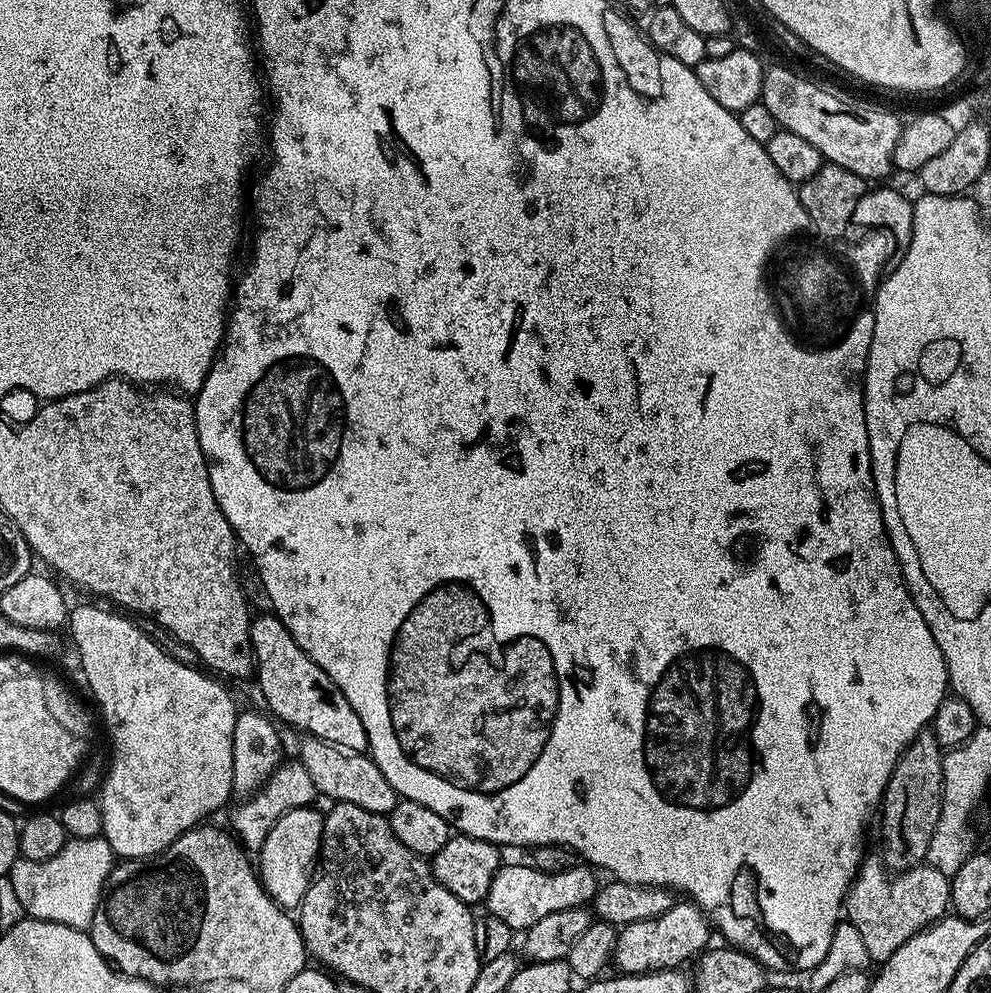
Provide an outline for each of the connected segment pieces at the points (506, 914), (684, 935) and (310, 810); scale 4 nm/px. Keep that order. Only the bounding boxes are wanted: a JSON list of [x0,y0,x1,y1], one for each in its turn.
[[486,862,598,930],[614,903,710,976],[258,806,323,910]]

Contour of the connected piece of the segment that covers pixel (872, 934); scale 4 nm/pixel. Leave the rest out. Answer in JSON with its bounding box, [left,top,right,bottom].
[846,858,951,962]

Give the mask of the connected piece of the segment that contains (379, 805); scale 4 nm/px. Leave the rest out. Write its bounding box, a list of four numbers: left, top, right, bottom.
[298,735,397,816]

